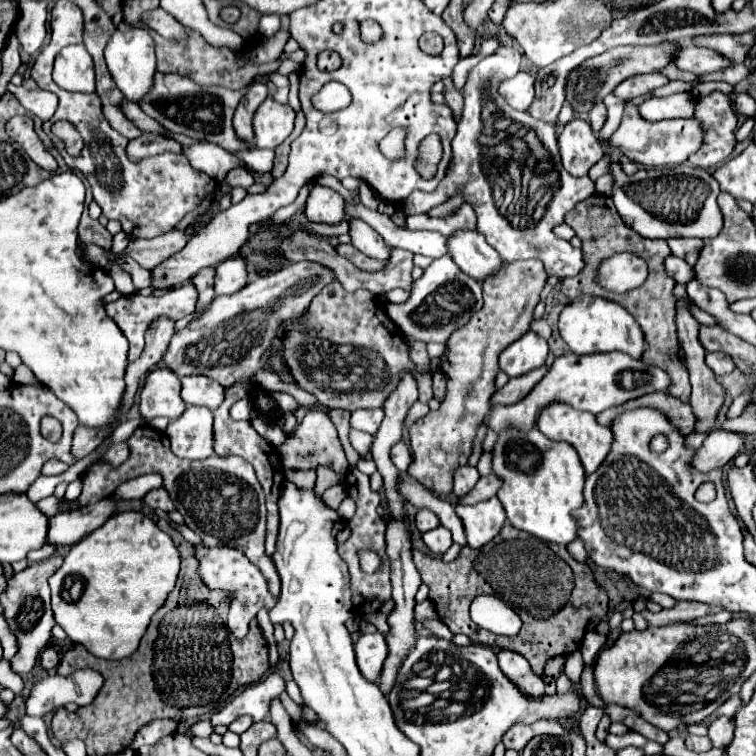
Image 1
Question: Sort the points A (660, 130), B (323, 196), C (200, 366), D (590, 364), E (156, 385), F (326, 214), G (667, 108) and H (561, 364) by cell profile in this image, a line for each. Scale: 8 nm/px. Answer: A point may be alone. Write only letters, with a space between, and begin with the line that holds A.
A
B F
C
D H
E
G

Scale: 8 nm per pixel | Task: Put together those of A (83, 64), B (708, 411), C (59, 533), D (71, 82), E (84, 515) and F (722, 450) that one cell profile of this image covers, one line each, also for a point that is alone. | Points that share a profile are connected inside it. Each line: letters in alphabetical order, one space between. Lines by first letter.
A D
B
C E
F

